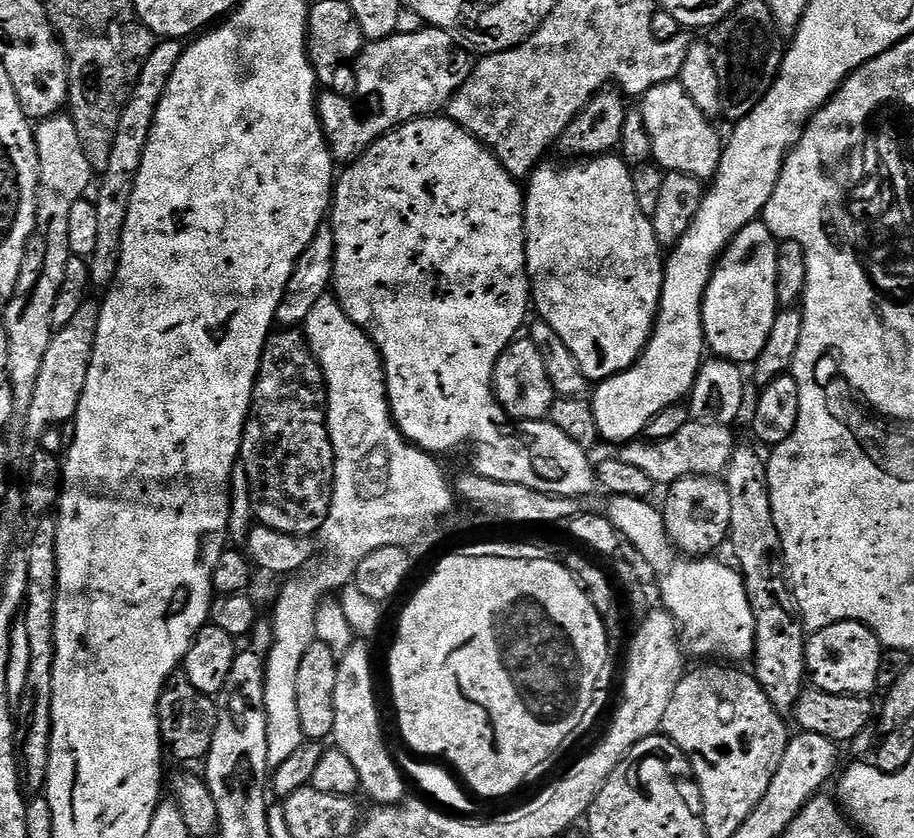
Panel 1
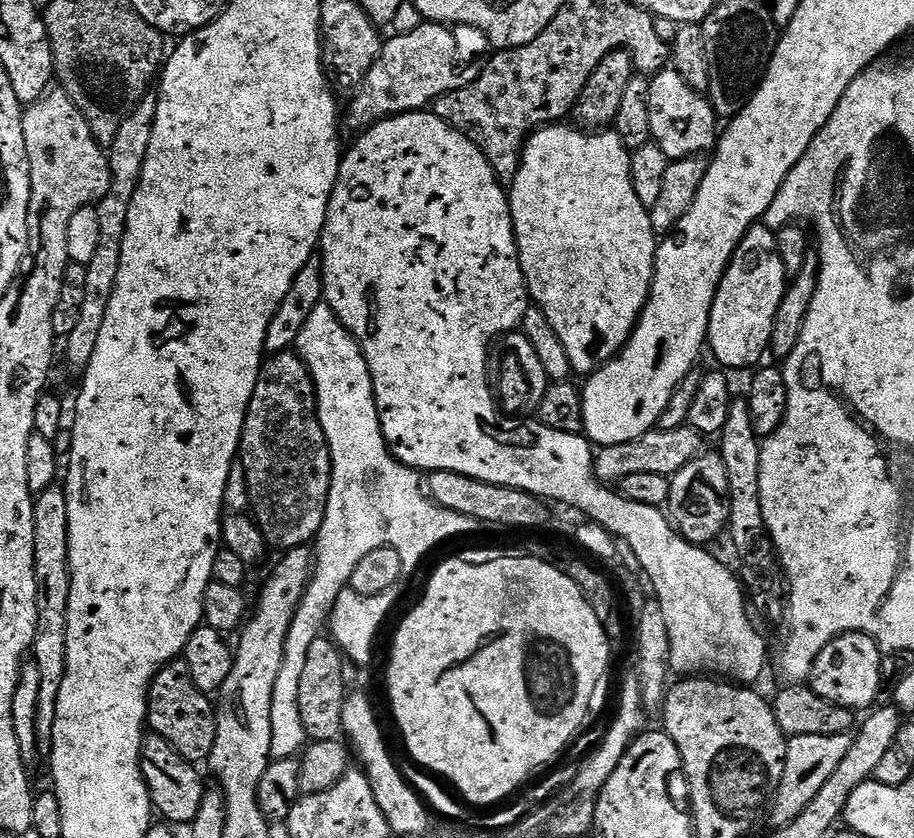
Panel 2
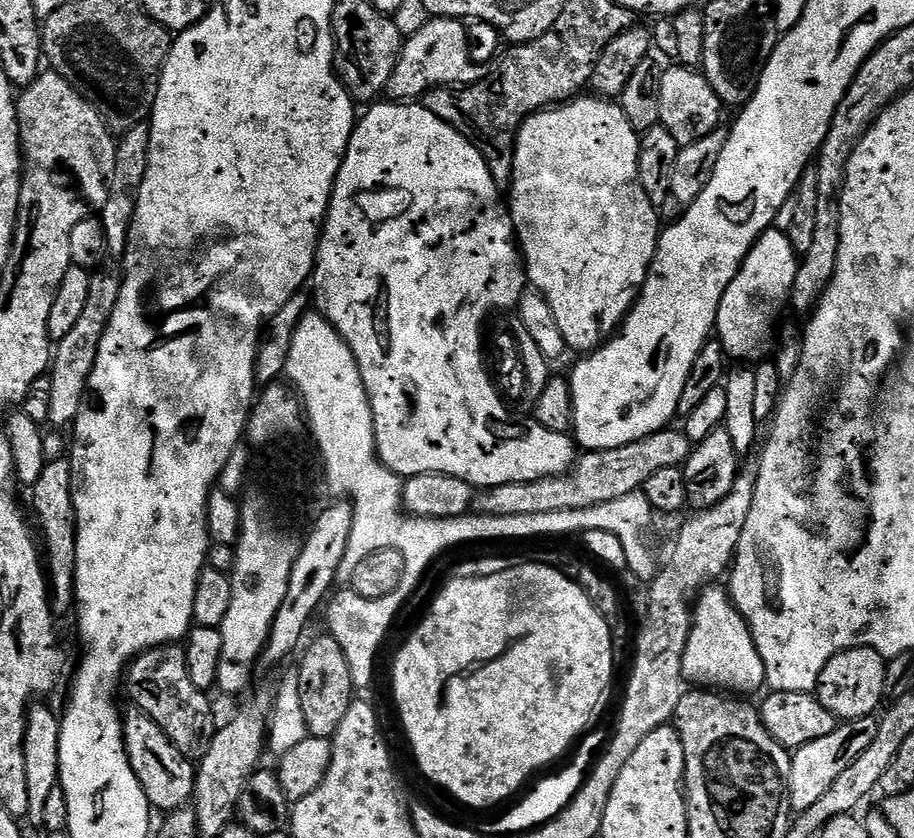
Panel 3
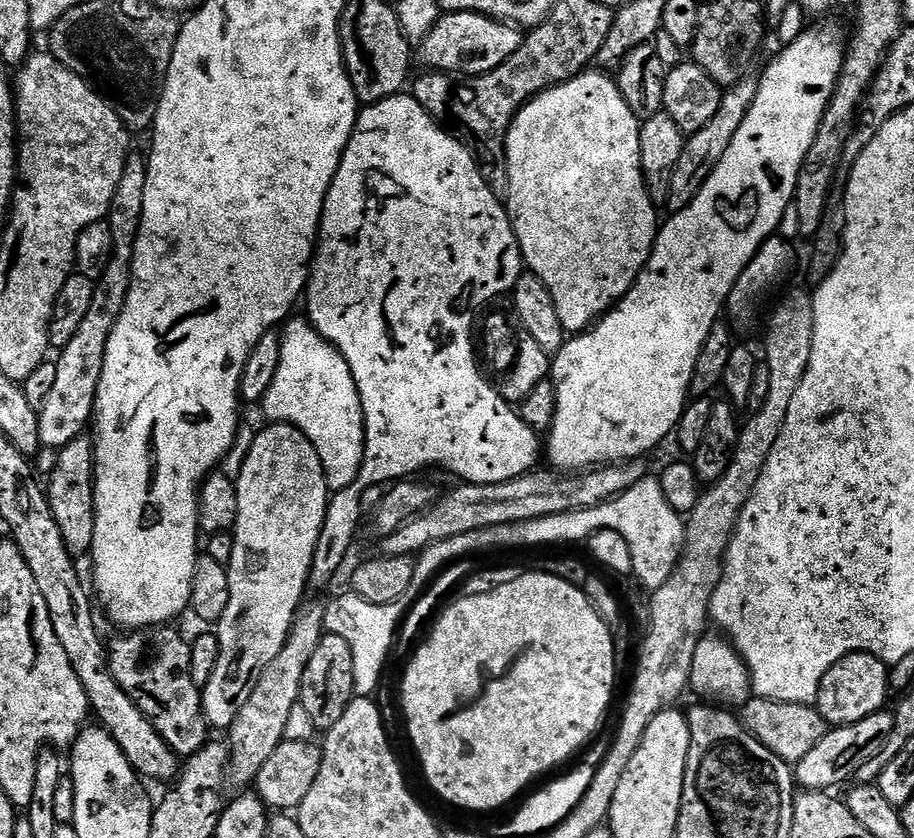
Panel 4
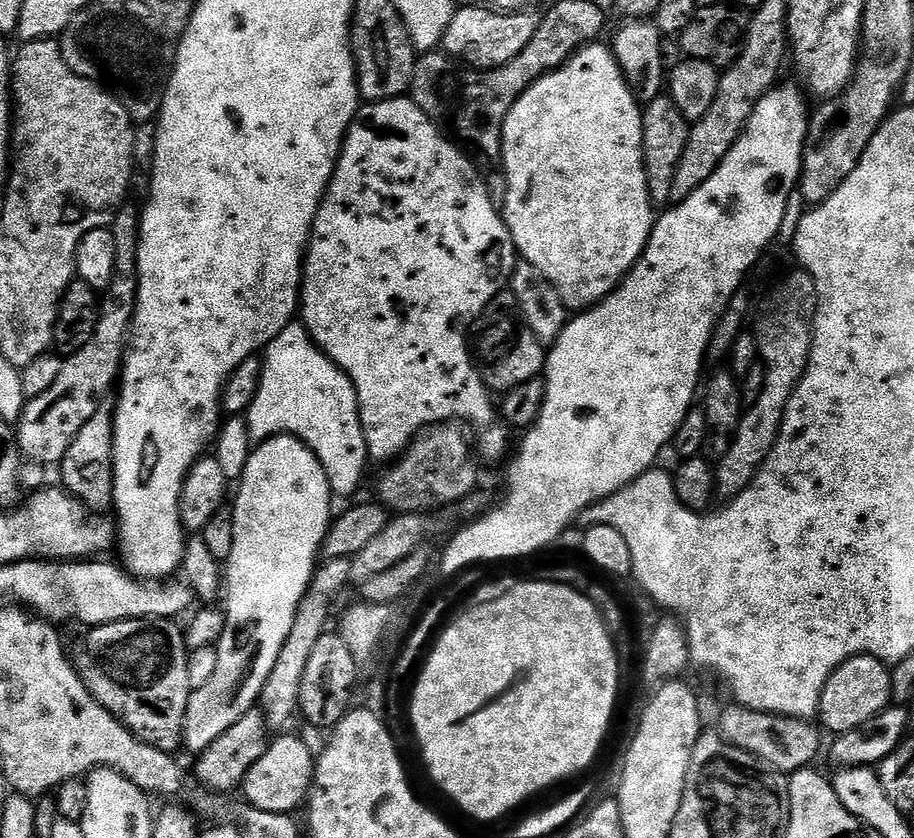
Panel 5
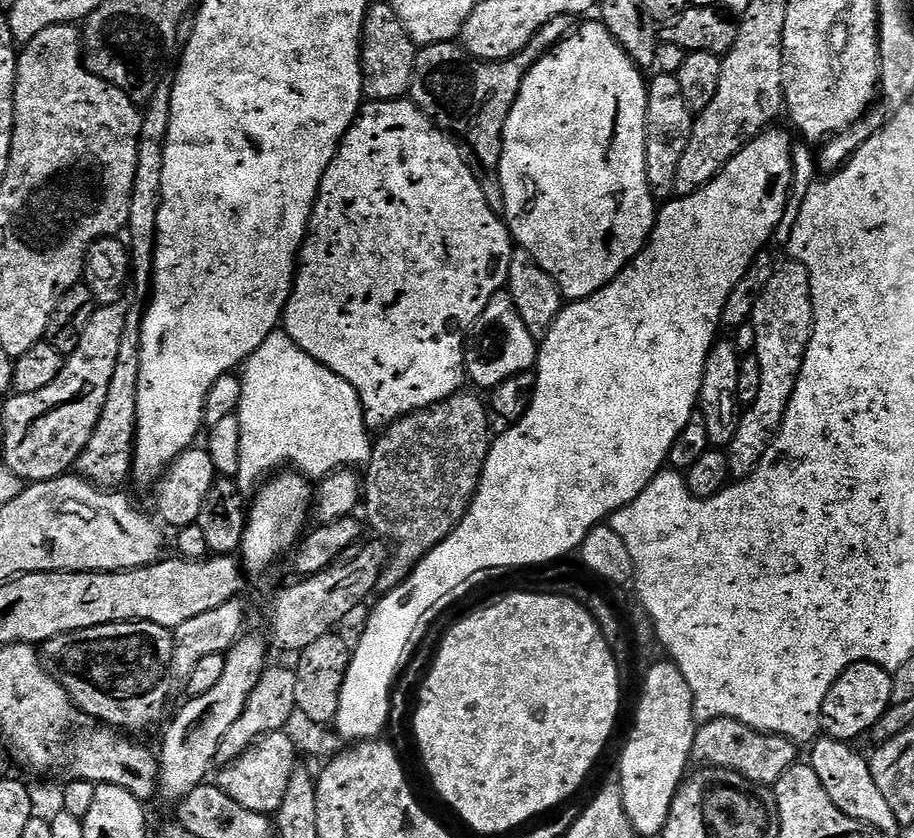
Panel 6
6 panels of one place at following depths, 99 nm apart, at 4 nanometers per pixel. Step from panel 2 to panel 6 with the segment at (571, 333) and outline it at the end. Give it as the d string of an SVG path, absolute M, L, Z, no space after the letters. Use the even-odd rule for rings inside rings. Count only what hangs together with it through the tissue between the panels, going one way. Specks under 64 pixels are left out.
M599 22L593 24L579 25L578 30L573 31L571 36L567 36L561 44L556 45L552 51L547 52L538 63L532 67L526 74L526 78L520 87L518 98L514 102L514 106L510 110L510 114L506 118L506 126L504 127L504 141L502 142L502 154L500 155L500 185L502 186L502 194L504 195L504 211L502 219L508 225L508 231L512 233L512 239L523 251L530 254L530 258L534 258L534 262L538 262L538 266L542 266L542 270L546 270L546 274L550 274L550 278L554 278L554 282L558 286L561 297L565 301L585 300L590 298L590 294L594 294L598 290L602 290L608 285L619 272L629 264L635 256L638 255L648 242L648 237L652 235L652 227L656 225L656 213L658 211L657 201L652 198L652 191L648 185L646 178L646 106L648 105L648 84L646 83L645 73L637 68L633 60L622 50L622 46L618 46L618 42L608 33L606 26Z

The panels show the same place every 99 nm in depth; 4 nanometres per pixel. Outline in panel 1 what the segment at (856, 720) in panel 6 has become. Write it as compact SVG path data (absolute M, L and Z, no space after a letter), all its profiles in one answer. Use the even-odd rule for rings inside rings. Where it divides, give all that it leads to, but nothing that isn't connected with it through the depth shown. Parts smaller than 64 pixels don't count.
M853 620L834 622L811 633L804 645L804 666L811 687L830 694L868 696L876 692L882 655L880 639L865 624Z

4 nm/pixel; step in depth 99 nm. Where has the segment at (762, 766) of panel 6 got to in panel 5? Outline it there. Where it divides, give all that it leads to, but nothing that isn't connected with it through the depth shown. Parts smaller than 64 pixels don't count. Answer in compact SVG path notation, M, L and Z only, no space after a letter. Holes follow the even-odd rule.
M735 702L729 705L729 708L720 716L718 731L735 748L746 750L754 758L758 758L761 765L767 766L774 772L791 774L799 768L817 763L815 760L820 752L821 729L811 719L750 710Z

